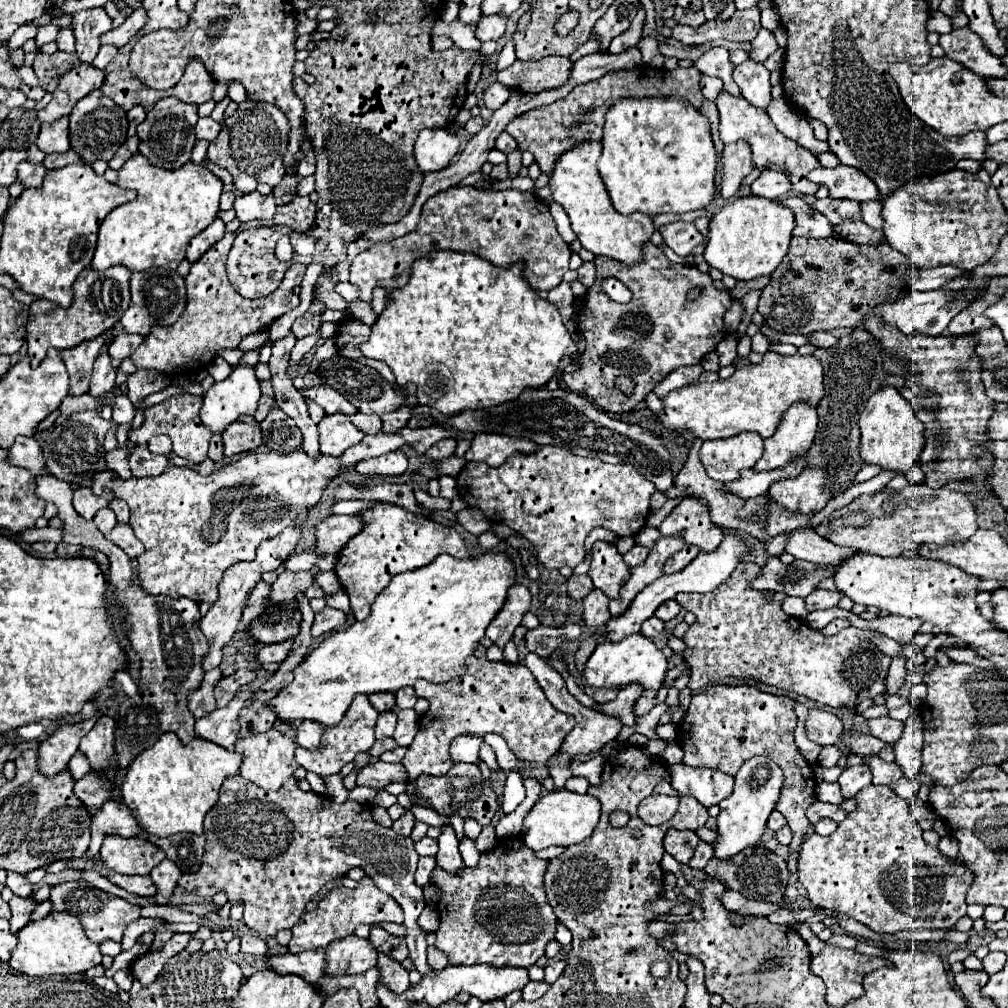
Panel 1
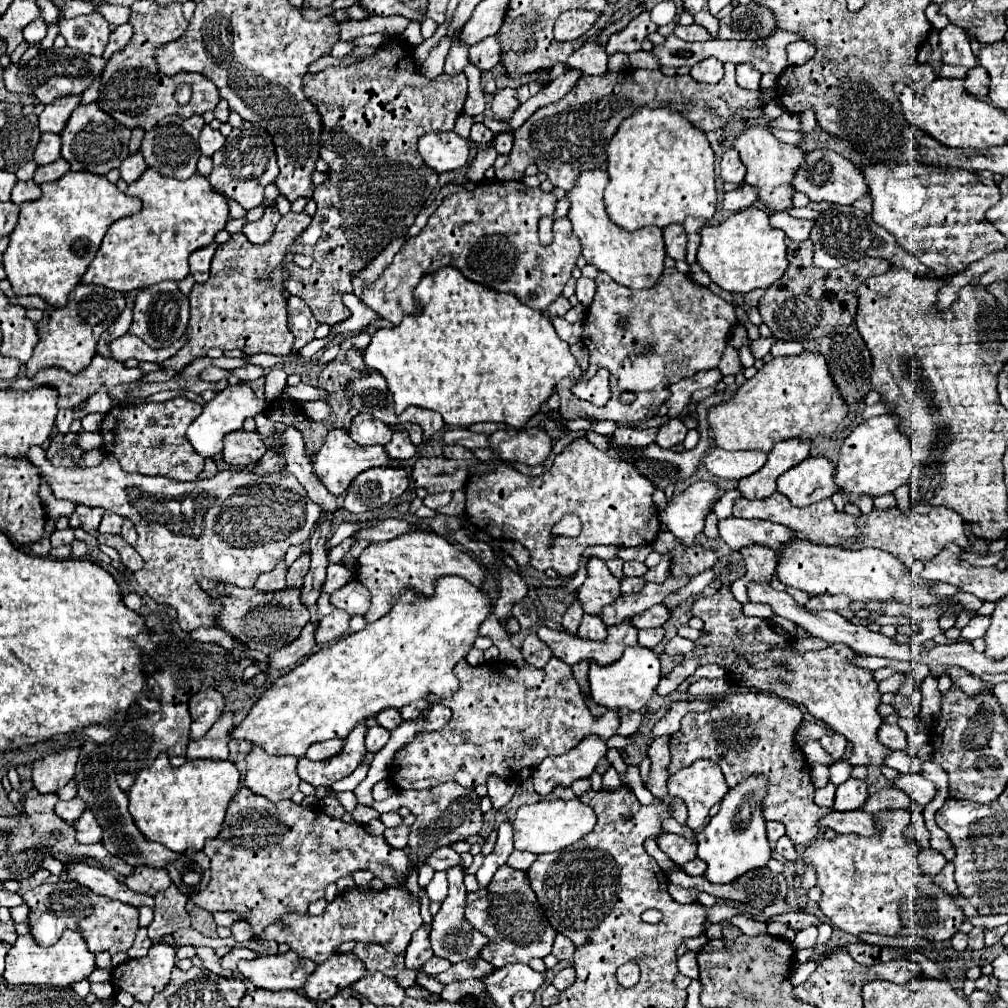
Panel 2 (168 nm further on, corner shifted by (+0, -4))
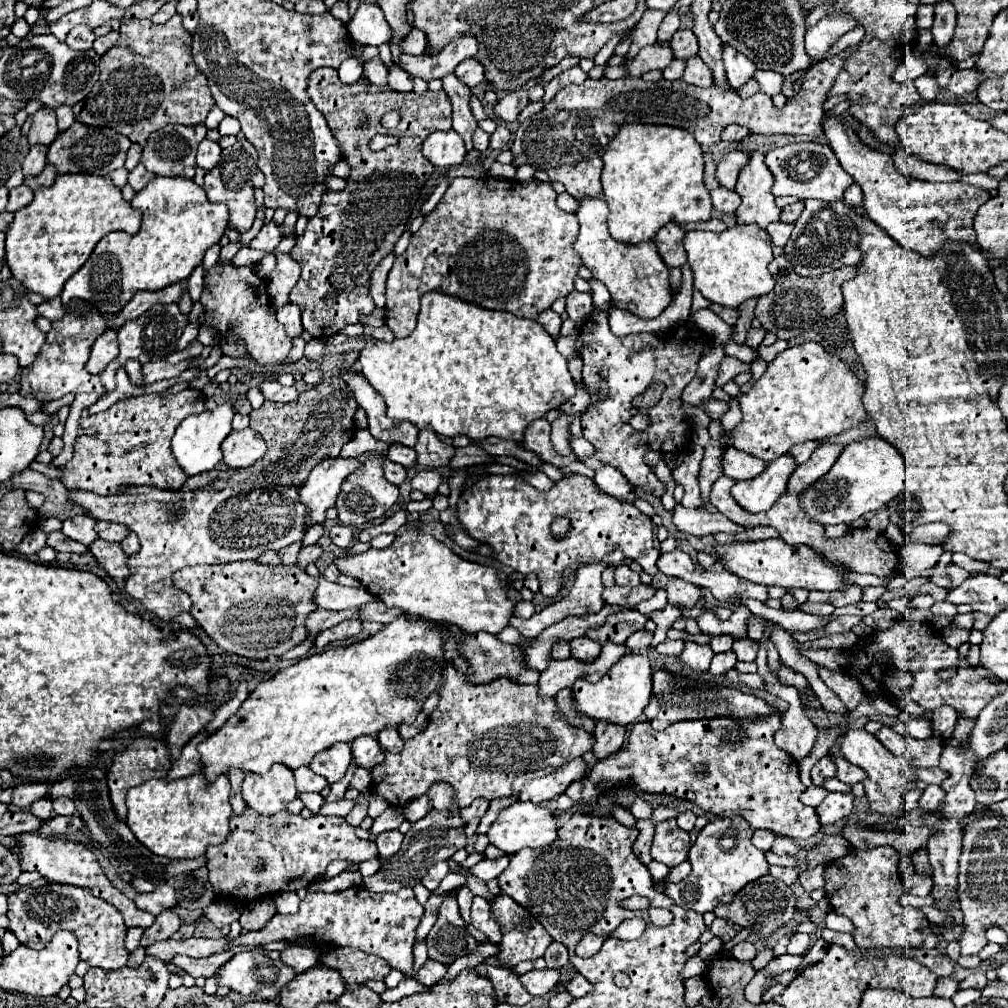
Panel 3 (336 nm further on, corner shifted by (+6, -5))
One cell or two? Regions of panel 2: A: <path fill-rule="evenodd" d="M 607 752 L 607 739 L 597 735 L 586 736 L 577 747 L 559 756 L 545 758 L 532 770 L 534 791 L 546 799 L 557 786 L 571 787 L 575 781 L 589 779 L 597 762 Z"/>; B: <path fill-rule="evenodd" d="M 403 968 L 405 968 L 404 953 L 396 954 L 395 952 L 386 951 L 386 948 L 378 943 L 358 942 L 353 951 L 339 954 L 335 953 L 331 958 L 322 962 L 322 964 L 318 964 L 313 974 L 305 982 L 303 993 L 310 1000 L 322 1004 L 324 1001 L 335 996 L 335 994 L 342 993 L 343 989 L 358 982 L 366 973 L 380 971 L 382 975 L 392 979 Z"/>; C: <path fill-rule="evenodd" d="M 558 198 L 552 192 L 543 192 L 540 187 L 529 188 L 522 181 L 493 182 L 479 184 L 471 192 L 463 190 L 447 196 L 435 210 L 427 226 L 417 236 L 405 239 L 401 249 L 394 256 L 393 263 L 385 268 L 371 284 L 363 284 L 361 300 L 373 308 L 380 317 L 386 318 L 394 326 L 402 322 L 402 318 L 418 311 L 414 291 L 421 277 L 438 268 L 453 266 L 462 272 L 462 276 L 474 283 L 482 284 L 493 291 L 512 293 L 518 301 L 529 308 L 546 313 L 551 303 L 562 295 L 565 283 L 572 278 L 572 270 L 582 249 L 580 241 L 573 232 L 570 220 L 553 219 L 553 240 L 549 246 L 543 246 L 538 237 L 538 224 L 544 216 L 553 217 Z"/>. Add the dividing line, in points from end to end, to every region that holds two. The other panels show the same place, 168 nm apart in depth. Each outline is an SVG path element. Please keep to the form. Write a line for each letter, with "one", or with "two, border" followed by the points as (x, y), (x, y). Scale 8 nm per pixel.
A: one
B: two, border (351, 951), (364, 965), (366, 972)
C: one

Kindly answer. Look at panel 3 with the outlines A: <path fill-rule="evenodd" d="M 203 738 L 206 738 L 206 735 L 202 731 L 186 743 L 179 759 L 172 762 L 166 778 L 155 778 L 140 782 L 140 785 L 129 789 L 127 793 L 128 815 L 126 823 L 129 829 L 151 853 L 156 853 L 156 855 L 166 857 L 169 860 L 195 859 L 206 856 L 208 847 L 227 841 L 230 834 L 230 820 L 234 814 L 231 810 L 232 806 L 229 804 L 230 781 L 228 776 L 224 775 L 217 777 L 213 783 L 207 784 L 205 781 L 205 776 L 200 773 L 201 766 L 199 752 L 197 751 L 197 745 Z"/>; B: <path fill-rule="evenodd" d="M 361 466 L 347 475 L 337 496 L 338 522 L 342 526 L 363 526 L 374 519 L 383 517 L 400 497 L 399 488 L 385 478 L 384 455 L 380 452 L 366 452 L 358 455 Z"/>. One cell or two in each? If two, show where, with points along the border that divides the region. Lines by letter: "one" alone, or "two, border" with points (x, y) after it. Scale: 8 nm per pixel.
A: two, border (199, 772), (174, 780), (165, 779)
B: one

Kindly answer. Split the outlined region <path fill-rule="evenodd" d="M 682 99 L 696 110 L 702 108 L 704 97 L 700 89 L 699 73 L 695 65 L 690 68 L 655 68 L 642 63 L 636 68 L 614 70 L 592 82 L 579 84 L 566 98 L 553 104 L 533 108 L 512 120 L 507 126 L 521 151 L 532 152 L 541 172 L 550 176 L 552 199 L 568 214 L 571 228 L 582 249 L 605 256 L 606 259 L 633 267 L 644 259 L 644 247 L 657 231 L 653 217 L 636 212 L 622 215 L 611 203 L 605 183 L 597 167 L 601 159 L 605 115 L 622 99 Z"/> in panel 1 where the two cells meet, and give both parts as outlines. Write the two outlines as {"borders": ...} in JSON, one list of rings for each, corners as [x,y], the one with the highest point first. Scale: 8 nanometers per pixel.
{"borders":[[[[642,63],[636,68],[614,70],[592,82],[579,84],[567,94],[566,98],[553,104],[533,108],[522,116],[512,120],[507,126],[521,151],[532,152],[534,162],[539,164],[541,172],[551,177],[553,168],[564,152],[569,152],[577,144],[590,141],[602,141],[605,115],[622,99],[682,99],[689,102],[696,110],[702,108],[704,97],[700,89],[699,73],[695,65],[690,68],[655,68]]],[[[602,141],[577,144],[569,152],[564,152],[553,168],[548,186],[554,202],[558,202],[568,214],[571,228],[582,249],[596,257],[605,256],[606,259],[622,263],[624,267],[633,267],[644,259],[645,244],[652,240],[657,229],[652,216],[640,212],[622,215],[615,210],[597,167],[601,153]]]]}

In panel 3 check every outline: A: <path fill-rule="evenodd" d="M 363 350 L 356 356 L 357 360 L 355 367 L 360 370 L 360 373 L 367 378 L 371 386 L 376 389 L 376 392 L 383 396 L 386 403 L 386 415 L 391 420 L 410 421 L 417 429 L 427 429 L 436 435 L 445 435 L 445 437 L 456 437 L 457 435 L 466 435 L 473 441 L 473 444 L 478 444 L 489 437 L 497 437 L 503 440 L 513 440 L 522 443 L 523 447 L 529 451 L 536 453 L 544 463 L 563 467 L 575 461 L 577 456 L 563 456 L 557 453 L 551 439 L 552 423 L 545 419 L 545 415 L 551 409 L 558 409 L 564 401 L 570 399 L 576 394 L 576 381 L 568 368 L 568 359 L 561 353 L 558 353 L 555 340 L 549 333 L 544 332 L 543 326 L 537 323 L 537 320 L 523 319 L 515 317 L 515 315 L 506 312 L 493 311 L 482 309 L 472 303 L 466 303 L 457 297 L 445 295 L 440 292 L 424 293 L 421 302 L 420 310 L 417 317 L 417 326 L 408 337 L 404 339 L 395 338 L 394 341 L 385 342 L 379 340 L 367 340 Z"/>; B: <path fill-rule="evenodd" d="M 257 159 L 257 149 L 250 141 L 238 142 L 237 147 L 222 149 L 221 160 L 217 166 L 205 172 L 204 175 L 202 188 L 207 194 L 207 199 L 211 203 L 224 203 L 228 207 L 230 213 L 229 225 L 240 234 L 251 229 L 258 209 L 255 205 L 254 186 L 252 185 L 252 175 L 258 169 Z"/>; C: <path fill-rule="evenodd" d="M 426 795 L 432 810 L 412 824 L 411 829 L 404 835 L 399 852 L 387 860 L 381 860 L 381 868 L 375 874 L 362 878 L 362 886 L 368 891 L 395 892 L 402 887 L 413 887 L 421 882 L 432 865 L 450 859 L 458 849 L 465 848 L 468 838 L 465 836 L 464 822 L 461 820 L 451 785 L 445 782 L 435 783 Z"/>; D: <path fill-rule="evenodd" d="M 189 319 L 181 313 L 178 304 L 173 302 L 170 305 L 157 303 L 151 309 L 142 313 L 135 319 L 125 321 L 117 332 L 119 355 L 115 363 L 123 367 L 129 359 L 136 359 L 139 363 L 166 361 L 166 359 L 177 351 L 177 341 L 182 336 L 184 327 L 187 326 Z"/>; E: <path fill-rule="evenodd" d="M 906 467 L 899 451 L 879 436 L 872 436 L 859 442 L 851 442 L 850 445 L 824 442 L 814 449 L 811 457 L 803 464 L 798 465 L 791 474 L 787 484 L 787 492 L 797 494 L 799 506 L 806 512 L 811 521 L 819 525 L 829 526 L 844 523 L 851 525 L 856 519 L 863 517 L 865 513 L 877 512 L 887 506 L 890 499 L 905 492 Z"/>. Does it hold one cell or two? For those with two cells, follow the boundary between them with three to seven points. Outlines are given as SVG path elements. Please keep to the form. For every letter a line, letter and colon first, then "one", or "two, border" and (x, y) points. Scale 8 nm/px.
A: two, border (544, 418), (537, 418), (526, 427), (523, 431), (522, 442)
B: one
C: one
D: one
E: two, border (845, 446), (830, 468), (797, 495)

